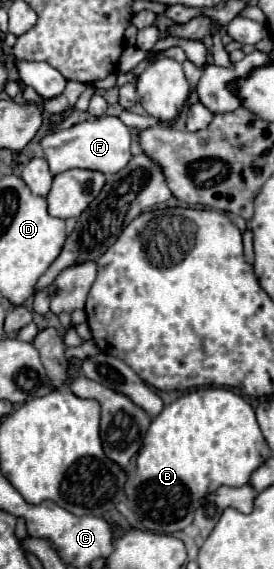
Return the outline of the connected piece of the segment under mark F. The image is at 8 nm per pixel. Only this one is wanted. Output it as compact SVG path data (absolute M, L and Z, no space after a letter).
M97 117L93 121L77 123L69 129L55 131L41 139L41 147L45 151L45 159L53 171L53 175L69 171L69 169L91 169L101 171L105 175L113 175L121 171L131 159L131 135L129 127L125 127L119 117Z

